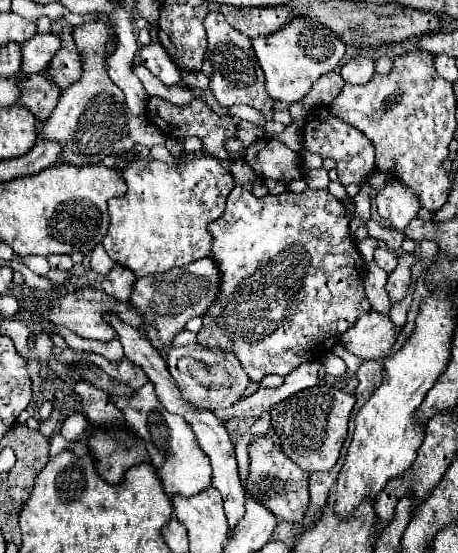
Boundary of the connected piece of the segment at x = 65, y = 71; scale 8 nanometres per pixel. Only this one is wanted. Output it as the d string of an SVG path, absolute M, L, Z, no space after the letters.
M56 20L52 24L52 32L56 32L60 36L62 48L52 58L48 76L52 78L52 82L58 84L60 90L66 90L70 84L74 84L76 80L80 80L82 62L80 62L76 44L72 40L72 26L66 20Z

